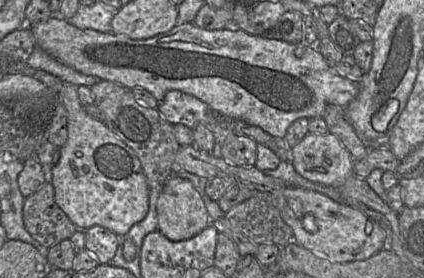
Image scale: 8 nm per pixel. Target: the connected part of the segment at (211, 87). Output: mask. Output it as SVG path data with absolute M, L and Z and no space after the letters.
M51 17L28 25L36 46L62 64L101 80L112 81L130 89L143 88L160 103L170 90L194 96L213 110L245 124L258 126L268 134L285 138L289 126L298 118L323 117L328 104L346 108L358 95L359 83L338 75L319 52L318 46L288 43L267 35L250 35L236 27L205 30L193 23L177 24L171 31L151 38L134 40L125 35L78 29L64 19Z

